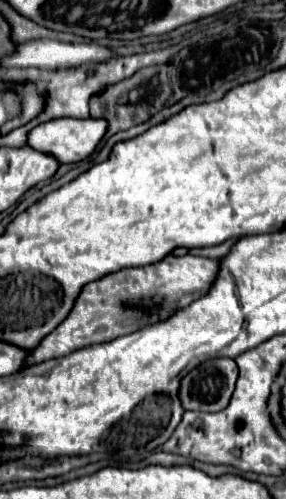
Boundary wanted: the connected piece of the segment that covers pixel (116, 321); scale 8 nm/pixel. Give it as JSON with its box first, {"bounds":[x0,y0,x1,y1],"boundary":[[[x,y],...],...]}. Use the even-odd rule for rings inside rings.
{"bounds":[26,255,216,365],"boundary":[[[168,255],[150,265],[108,273],[88,283],[80,291],[70,315],[50,335],[46,335],[36,349],[32,349],[32,355],[28,357],[26,365],[42,363],[54,357],[64,357],[80,347],[116,339],[148,323],[166,319],[172,311],[186,307],[188,303],[204,295],[204,291],[208,291],[208,287],[212,285],[214,277],[216,277],[216,259],[204,259],[194,255],[182,255],[182,257]],[[124,321],[136,321],[136,323],[124,323]]]}

